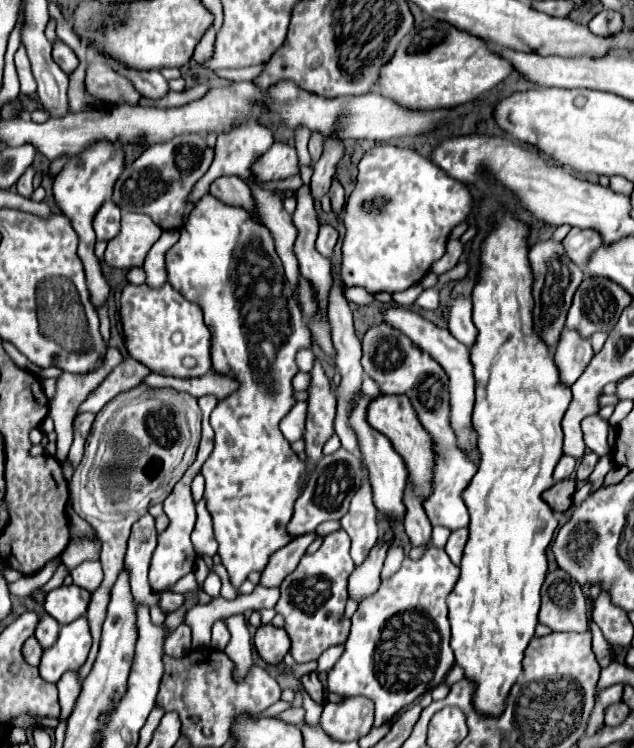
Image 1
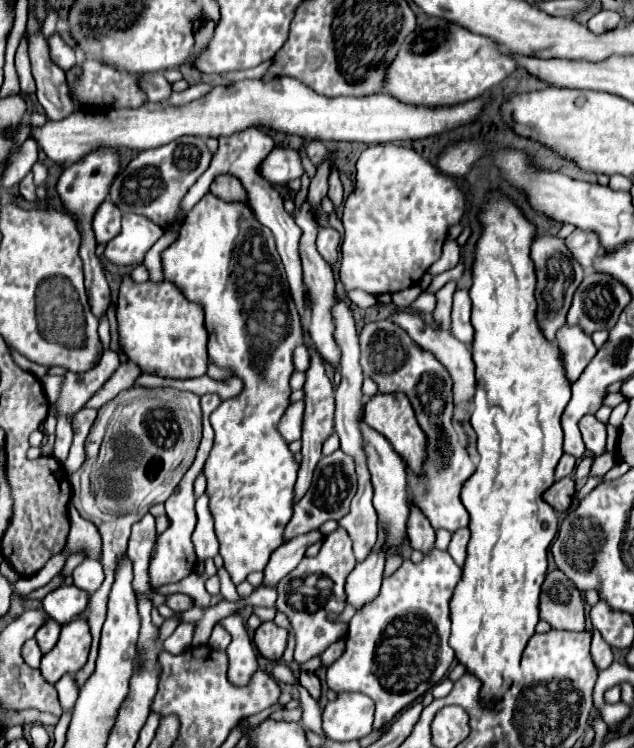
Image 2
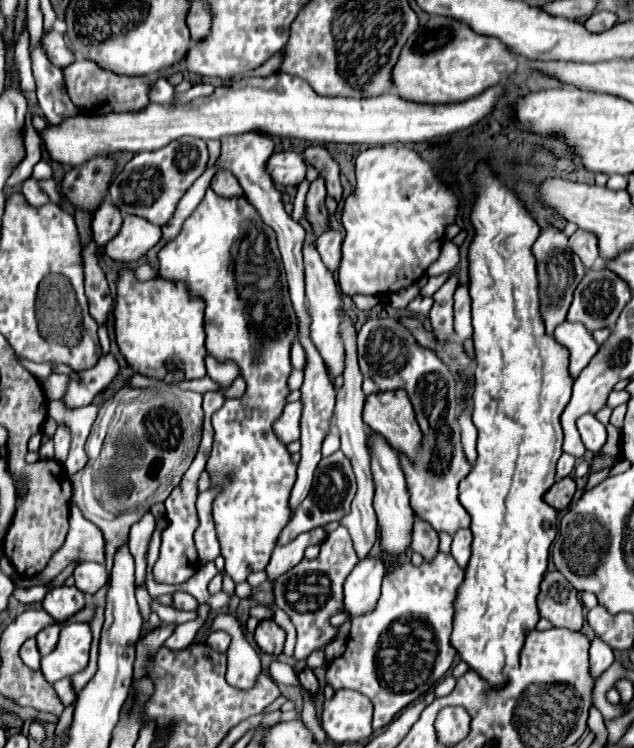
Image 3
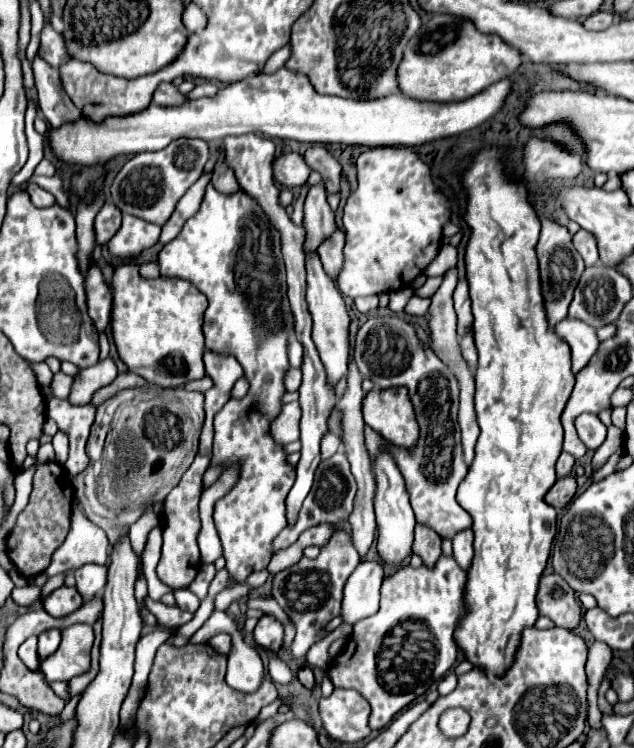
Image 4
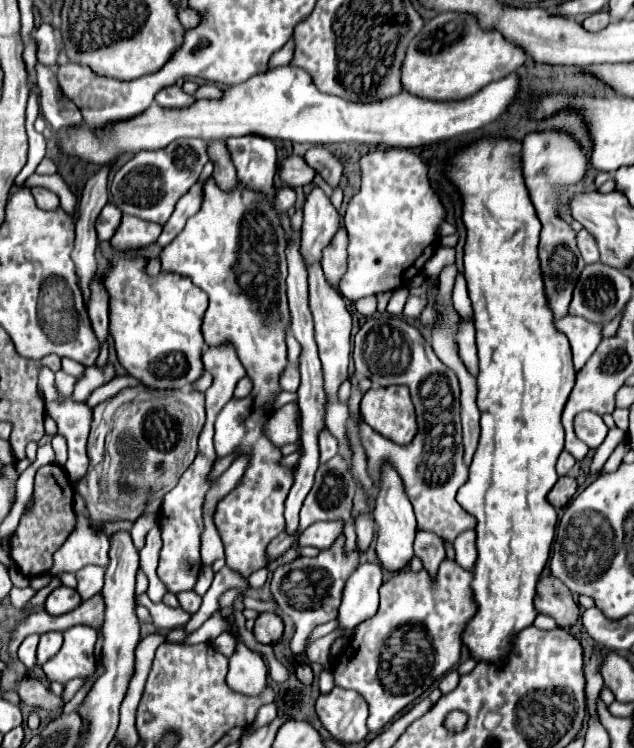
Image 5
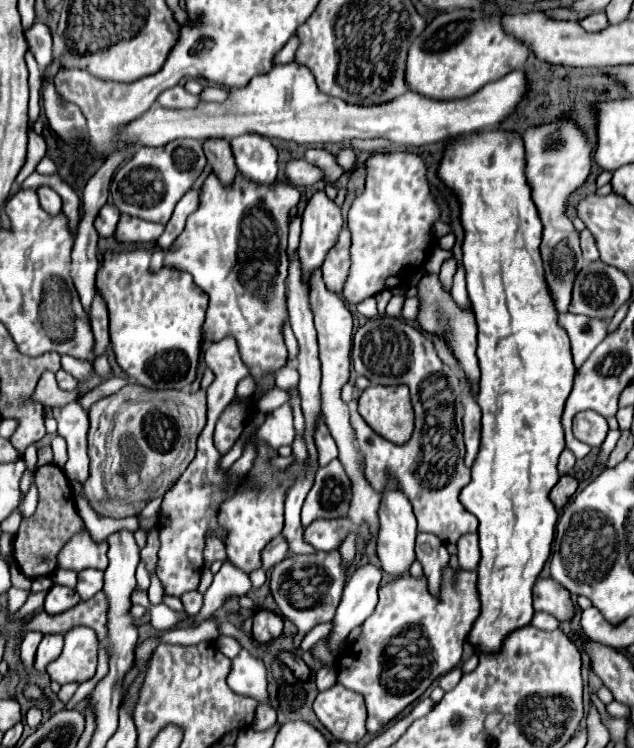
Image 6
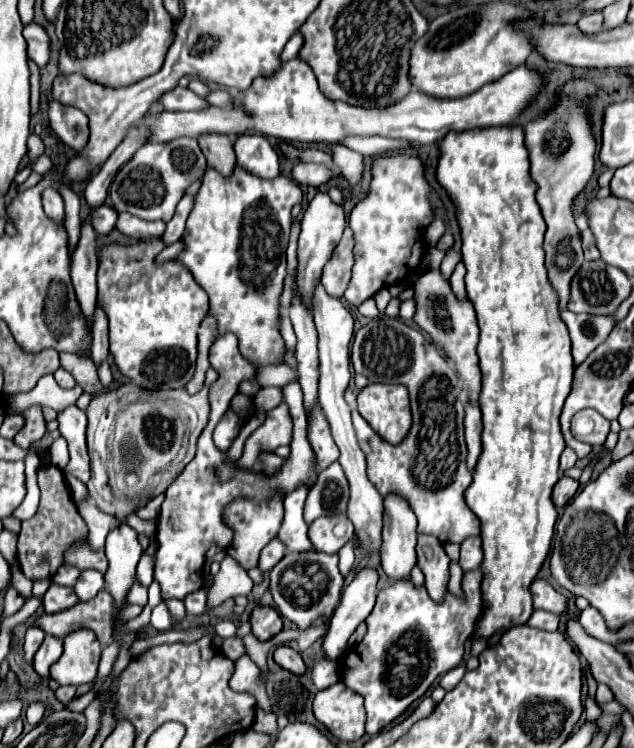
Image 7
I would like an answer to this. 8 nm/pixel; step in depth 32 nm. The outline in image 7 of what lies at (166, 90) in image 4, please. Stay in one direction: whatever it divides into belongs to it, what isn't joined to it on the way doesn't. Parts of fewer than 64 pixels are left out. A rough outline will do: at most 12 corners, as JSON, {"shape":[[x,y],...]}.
{"shape":[[176,86],[160,96],[166,110],[196,110],[208,102]]}

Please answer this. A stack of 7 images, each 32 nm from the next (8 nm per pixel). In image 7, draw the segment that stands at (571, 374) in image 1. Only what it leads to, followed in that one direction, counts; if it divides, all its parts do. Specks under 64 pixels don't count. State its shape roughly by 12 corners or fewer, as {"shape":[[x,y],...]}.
{"shape":[[564,310],[576,366],[614,328],[612,316]]}

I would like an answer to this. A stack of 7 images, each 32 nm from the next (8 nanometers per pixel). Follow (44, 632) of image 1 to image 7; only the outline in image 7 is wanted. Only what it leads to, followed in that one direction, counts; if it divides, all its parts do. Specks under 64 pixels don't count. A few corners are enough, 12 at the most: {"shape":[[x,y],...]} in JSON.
{"shape":[[46,636],[34,656],[34,670],[48,676],[48,668],[62,652],[62,638]]}

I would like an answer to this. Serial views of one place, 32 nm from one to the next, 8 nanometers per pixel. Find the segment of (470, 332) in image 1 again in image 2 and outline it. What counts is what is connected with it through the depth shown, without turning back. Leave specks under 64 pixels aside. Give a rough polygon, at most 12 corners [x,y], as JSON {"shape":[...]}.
{"shape":[[468,292],[454,294],[450,330],[464,344],[472,344]]}

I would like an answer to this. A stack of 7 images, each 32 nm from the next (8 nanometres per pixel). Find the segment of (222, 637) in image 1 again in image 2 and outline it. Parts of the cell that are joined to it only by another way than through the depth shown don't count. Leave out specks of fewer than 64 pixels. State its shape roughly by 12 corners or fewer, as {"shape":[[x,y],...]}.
{"shape":[[214,626],[210,646],[226,650],[230,634],[222,626]]}

